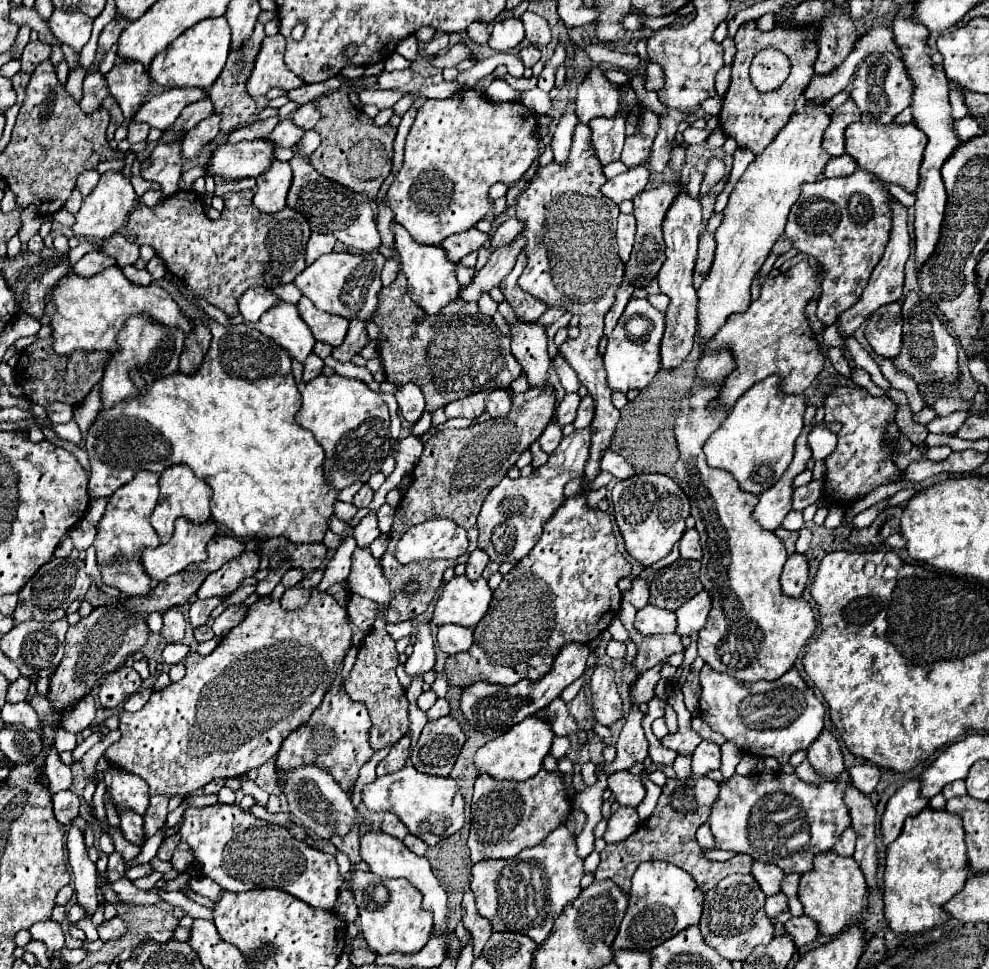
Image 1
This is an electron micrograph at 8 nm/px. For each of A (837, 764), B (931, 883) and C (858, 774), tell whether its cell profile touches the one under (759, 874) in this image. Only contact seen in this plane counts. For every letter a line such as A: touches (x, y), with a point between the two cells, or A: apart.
A: apart
B: apart
C: apart

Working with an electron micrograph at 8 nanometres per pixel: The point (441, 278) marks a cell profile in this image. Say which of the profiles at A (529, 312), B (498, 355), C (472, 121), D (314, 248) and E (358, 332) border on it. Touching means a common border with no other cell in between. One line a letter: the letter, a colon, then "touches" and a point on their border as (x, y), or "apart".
A: apart
B: touches (418, 304)
C: touches (412, 236)
D: apart
E: apart

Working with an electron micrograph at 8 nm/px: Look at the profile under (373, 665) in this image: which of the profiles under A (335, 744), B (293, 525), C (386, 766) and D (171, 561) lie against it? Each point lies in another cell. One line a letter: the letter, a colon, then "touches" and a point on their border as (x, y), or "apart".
A: touches (367, 712)
B: apart
C: touches (399, 739)
D: apart

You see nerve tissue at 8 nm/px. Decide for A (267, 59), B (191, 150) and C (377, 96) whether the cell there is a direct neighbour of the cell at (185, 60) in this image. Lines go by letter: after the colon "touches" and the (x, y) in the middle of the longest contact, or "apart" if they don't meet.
A: apart
B: apart
C: apart

